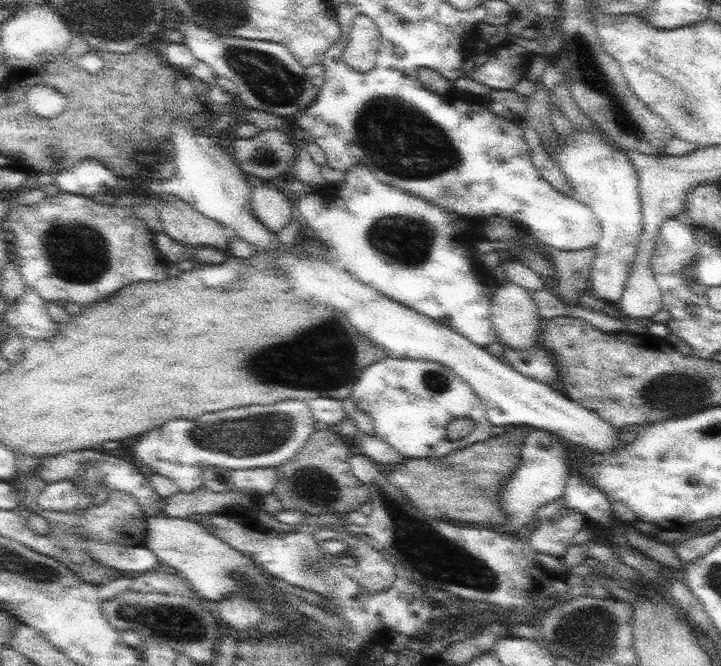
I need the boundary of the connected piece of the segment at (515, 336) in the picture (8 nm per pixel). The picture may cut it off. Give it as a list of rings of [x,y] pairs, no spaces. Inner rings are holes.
[[[510,280],[506,284],[496,285],[493,290],[491,319],[503,349],[524,352],[539,344],[543,333],[543,321],[533,293]]]

